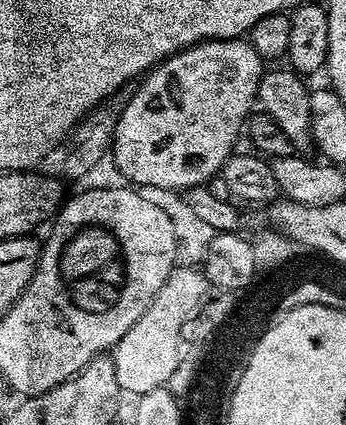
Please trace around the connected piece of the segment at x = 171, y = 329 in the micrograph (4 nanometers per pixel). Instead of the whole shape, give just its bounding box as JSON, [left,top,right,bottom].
[111,265,210,394]

